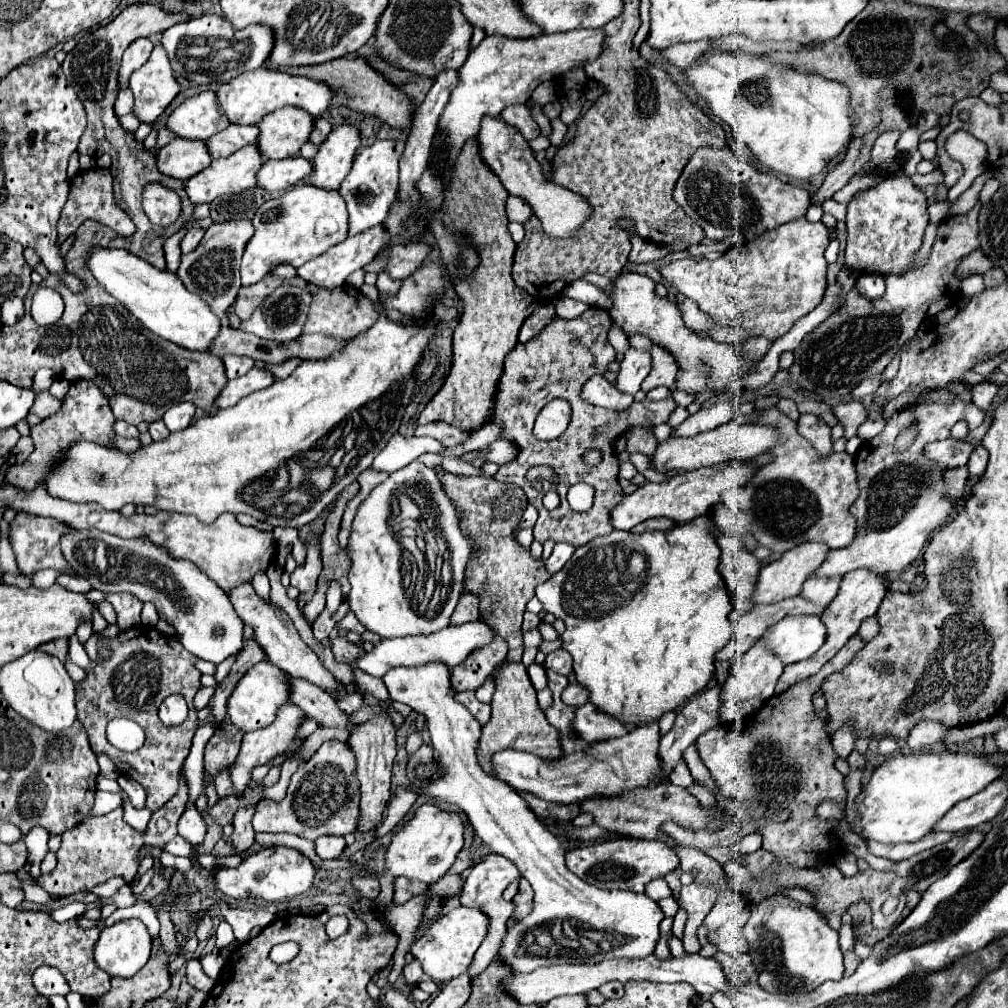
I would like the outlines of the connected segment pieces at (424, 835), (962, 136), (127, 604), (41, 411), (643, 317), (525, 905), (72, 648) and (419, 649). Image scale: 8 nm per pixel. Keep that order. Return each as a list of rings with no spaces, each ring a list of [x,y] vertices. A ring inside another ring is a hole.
[[[435,805],[419,807],[419,811],[409,821],[405,821],[401,831],[395,833],[391,845],[387,847],[387,867],[379,881],[381,892],[374,901],[375,912],[383,914],[386,907],[393,902],[394,880],[401,875],[435,885],[455,863],[461,847],[463,847],[463,823],[457,813],[441,811]]]
[[[959,130],[947,139],[945,149],[951,158],[965,167],[963,176],[948,191],[947,200],[953,202],[972,185],[977,175],[987,169],[985,145],[969,133]]]
[[[93,589],[91,593],[86,593],[85,596],[91,601],[95,599],[95,603],[109,601],[115,607],[117,625],[119,625],[121,631],[131,629],[131,627],[141,623],[143,603],[135,595],[129,595],[129,593],[111,593],[109,595],[109,593],[101,593],[101,591]]]
[[[43,391],[43,393],[35,399],[35,403],[33,403],[33,407],[31,407],[31,413],[35,413],[35,415],[41,417],[41,419],[47,419],[47,417],[55,415],[59,409],[61,409],[61,401],[55,399],[49,391]]]
[[[619,273],[619,277],[613,279],[613,289],[603,289],[605,295],[611,299],[609,315],[615,325],[619,325],[627,335],[639,333],[645,335],[655,345],[661,345],[667,349],[679,367],[677,373],[677,391],[685,391],[691,395],[721,395],[731,397],[737,387],[741,387],[743,377],[749,373],[749,369],[755,367],[753,361],[745,361],[745,357],[739,351],[739,345],[735,343],[717,343],[711,337],[701,337],[691,327],[683,323],[683,313],[679,309],[677,301],[669,301],[667,297],[659,297],[655,293],[655,281],[639,275],[639,273]]]
[[[521,877],[518,893],[513,898],[513,903],[517,905],[517,911],[515,911],[513,917],[517,919],[527,917],[531,913],[531,909],[533,909],[533,898],[534,891],[531,885],[525,878]]]
[[[73,635],[73,637],[69,639],[69,659],[71,659],[73,663],[77,663],[81,669],[85,669],[87,673],[91,673],[91,671],[95,669],[95,663],[87,657],[83,645],[77,641],[77,635]]]
[[[469,621],[463,625],[449,625],[447,629],[441,629],[431,635],[409,635],[409,637],[395,637],[395,639],[381,639],[381,643],[375,645],[373,651],[361,655],[355,659],[355,667],[361,671],[383,677],[391,667],[399,665],[425,665],[427,661],[439,661],[451,669],[459,665],[459,661],[465,661],[475,649],[481,649],[483,645],[489,645],[495,639],[495,629],[487,625],[485,621]]]

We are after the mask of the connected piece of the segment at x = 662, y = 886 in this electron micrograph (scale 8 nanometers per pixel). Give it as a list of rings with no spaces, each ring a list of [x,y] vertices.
[[[657,879],[657,881],[651,881],[651,885],[647,885],[645,889],[647,897],[651,897],[653,901],[661,901],[665,897],[671,897],[673,891],[669,889],[669,885],[665,883],[665,879]]]

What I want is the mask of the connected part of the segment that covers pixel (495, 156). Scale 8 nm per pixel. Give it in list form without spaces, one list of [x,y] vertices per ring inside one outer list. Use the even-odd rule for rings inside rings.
[[[485,117],[481,121],[481,131],[477,137],[479,137],[483,161],[491,169],[495,169],[495,173],[499,175],[509,195],[519,195],[521,199],[525,199],[525,203],[533,209],[533,215],[541,221],[543,231],[557,239],[575,239],[579,235],[579,229],[591,217],[593,209],[589,201],[583,195],[577,195],[561,185],[555,185],[551,179],[547,179],[529,143],[523,139],[523,135],[515,127],[505,125],[501,117]]]

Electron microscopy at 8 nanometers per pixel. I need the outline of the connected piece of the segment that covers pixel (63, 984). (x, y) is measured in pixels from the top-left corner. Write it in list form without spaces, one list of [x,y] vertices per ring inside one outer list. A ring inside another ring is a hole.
[[[39,967],[33,973],[33,985],[39,995],[43,997],[53,997],[53,995],[67,995],[69,985],[65,977],[55,969],[55,967]]]

